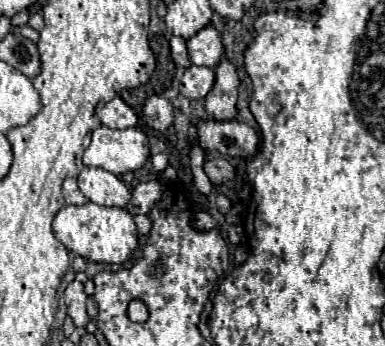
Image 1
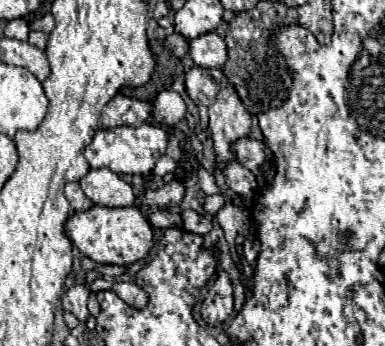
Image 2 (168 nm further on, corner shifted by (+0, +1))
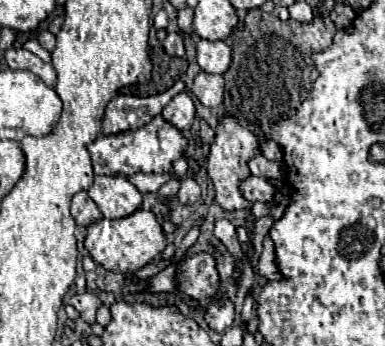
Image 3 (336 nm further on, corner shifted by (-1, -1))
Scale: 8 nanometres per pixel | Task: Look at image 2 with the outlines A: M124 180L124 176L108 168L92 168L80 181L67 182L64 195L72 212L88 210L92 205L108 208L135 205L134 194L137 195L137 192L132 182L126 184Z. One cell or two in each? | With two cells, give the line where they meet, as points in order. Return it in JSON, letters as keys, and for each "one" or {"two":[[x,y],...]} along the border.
{"A":{"two":[[79,181],[81,190],[93,204]]}}

